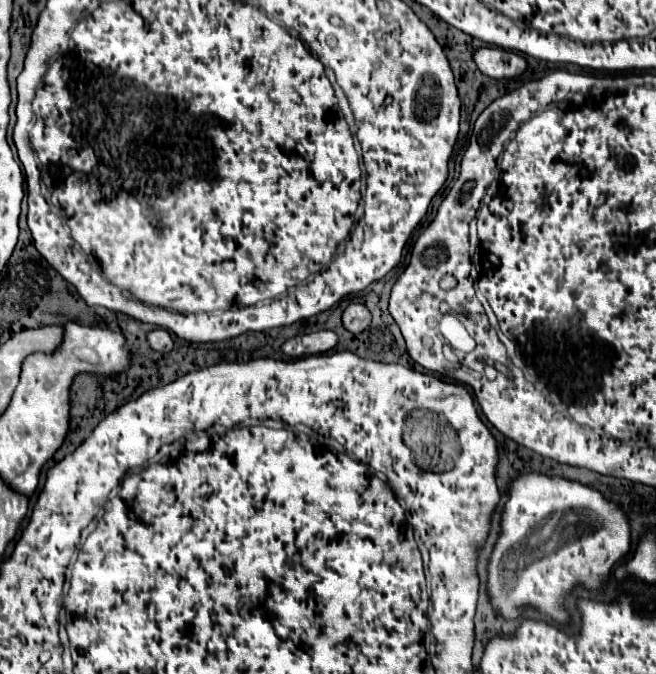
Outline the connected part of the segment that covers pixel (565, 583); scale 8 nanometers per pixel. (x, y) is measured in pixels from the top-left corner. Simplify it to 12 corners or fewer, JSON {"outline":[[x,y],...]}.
{"outline":[[542,473],[510,487],[488,565],[506,619],[568,621],[630,551],[626,515]]}

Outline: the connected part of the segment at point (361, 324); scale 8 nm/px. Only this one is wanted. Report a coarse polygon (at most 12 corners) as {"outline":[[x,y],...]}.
{"outline":[[350,303],[342,323],[352,333],[364,331],[372,315],[362,303]]}

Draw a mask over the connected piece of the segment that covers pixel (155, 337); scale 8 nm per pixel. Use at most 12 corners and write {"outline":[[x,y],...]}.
{"outline":[[166,329],[148,333],[148,343],[160,353],[174,349],[172,335]]}

